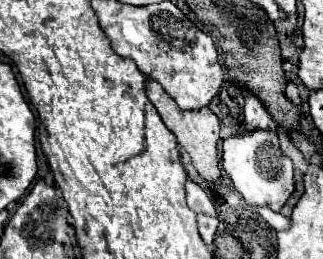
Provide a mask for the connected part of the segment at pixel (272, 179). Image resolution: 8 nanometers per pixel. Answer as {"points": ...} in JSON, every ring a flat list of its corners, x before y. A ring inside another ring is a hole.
{"points":[[252,131,236,135,232,139,224,139,222,167,248,205,270,207,274,211,280,211,294,191,292,159,282,155,278,135,274,131]]}

